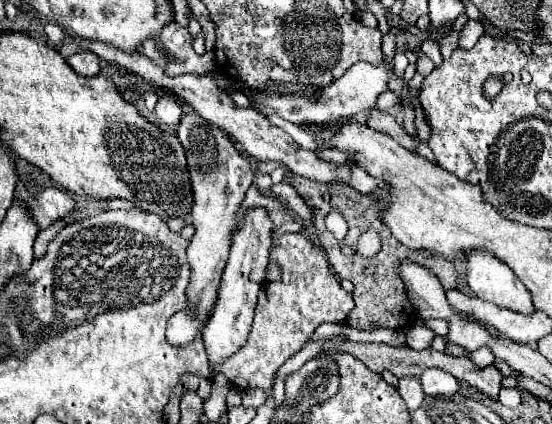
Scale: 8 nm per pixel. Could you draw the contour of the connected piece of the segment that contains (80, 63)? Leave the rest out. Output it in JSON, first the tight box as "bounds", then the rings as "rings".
{"bounds":[66,51,100,77],"rings":[[[90,51],[74,53],[74,55],[70,55],[66,61],[68,61],[70,67],[72,67],[78,75],[82,75],[82,77],[94,77],[94,75],[98,75],[98,71],[100,71],[100,59],[98,59],[94,53],[90,53]]]}

